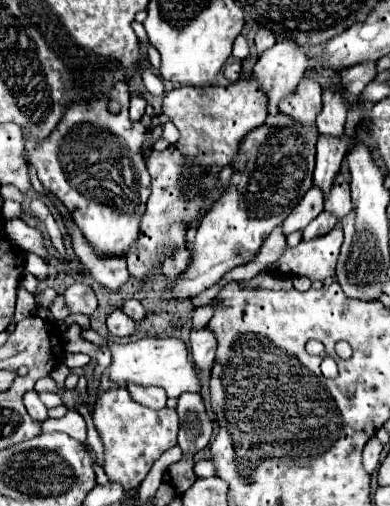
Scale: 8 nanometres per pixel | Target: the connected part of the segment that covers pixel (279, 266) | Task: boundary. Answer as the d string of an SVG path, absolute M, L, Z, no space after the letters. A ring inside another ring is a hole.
M334 227L324 237L300 241L292 249L286 247L280 261L270 269L282 275L304 275L310 281L324 281L326 277L334 277L342 239L342 227Z

